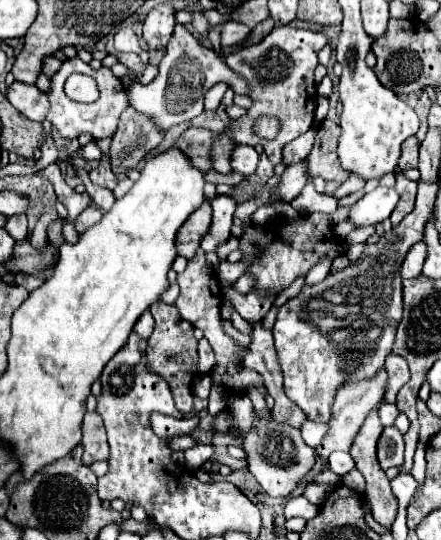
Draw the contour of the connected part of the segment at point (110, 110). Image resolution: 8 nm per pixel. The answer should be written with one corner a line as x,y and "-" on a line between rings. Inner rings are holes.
74,57
74,59
66,59
62,63
62,69
52,77
52,91
48,93
48,99
50,99
50,113
48,113
48,119
54,123
54,127
68,139
74,139
78,137
80,133
90,133
94,135
94,139
104,139
104,137
112,137
116,133
116,125
118,125
118,117
120,113
128,107
128,99
126,99
126,91
124,91
124,85
120,83
118,77
112,75
112,71
108,67
102,67
98,71
90,69
88,63
84,63
80,57
-
72,73
86,73
90,77
96,79
98,83
98,89
100,89
100,99
94,101
92,105
86,105
86,103
76,103
72,101
66,93
64,93
64,79
68,79

